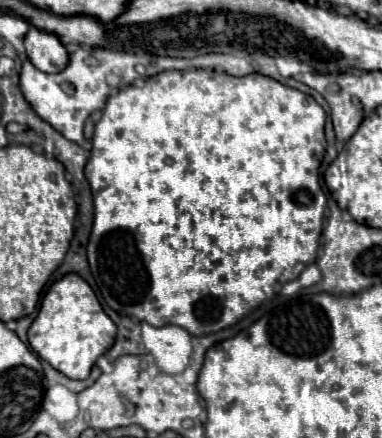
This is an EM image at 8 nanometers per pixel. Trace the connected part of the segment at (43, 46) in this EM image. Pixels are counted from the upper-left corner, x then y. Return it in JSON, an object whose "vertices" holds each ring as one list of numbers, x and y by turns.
{"vertices":[[30,29,24,39,28,59,44,73,60,73,68,65,68,49,56,33,44,29]]}

